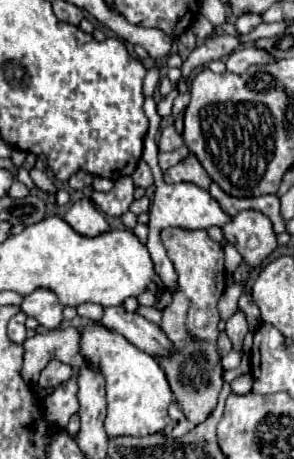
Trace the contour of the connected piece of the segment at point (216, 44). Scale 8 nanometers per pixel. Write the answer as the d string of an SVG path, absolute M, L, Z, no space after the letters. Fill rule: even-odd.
M212 35L208 37L200 47L196 47L190 57L182 65L182 77L188 77L192 69L208 65L210 61L222 59L224 55L230 55L234 49L238 49L240 43L236 37L230 35Z

